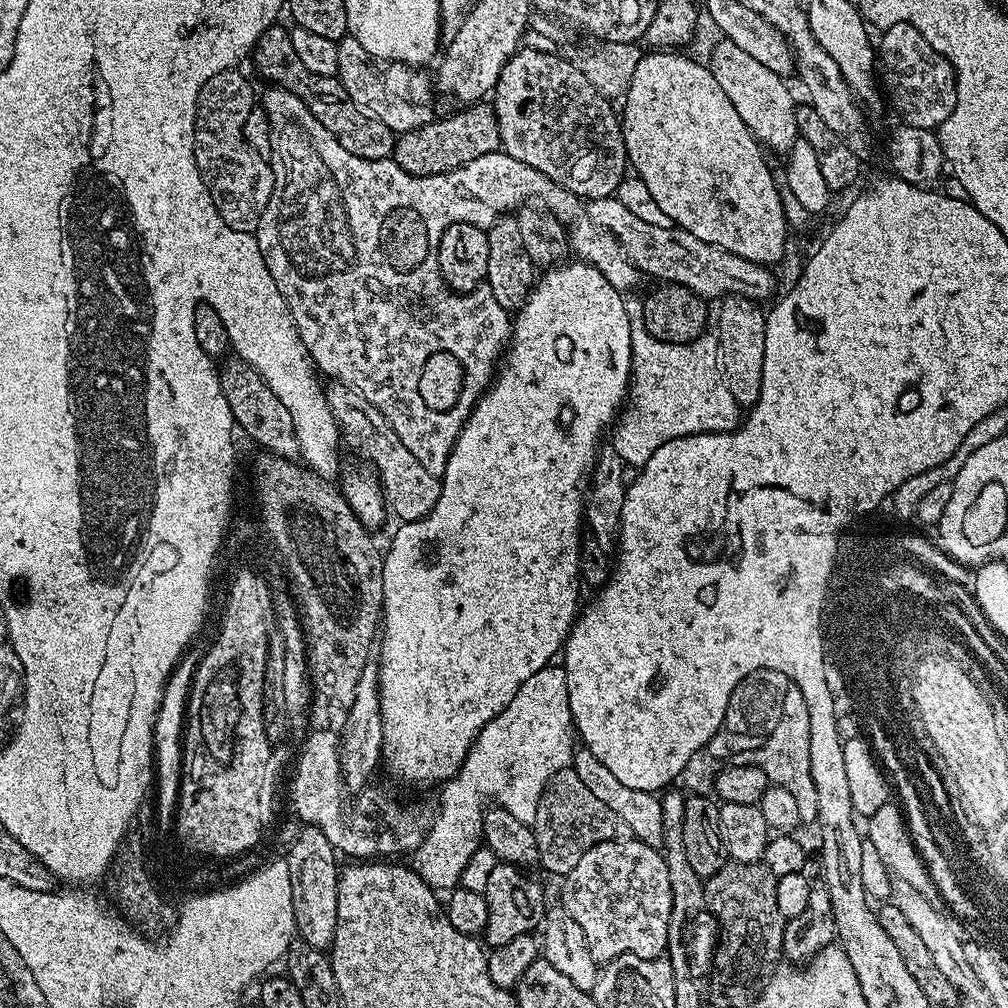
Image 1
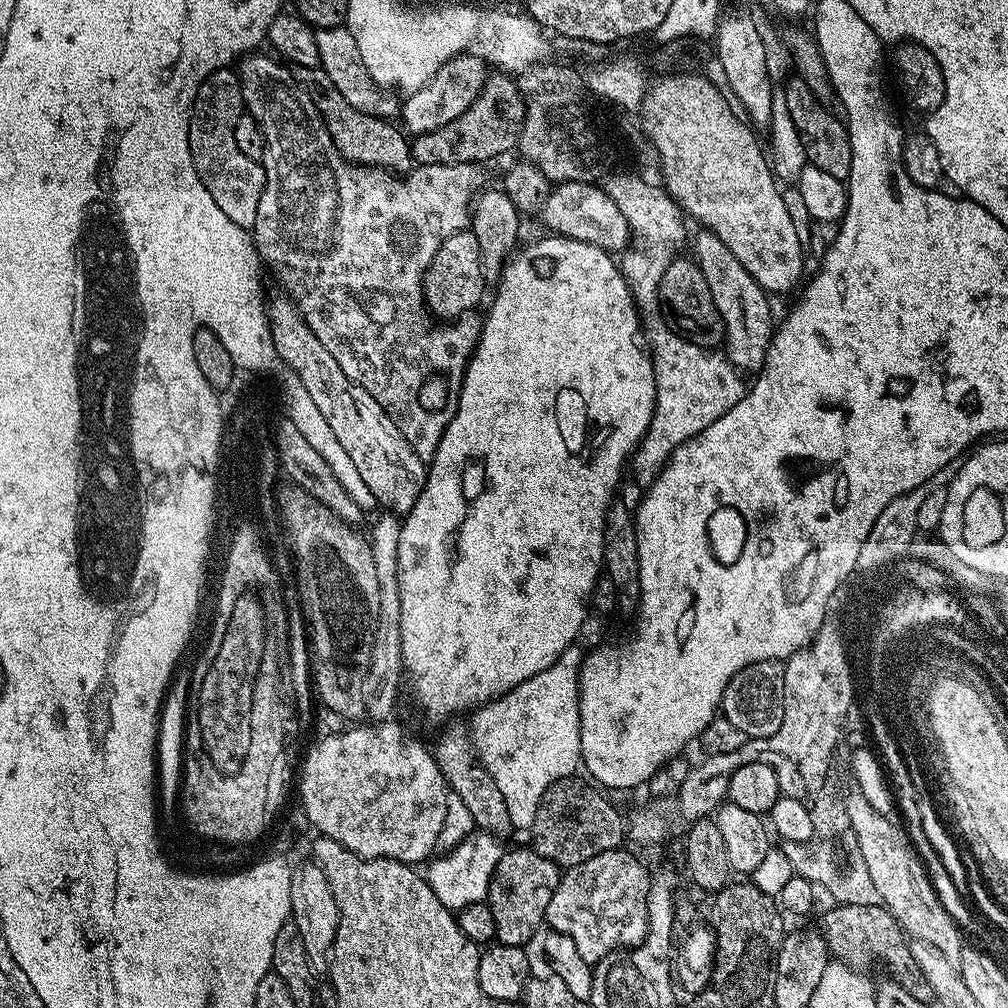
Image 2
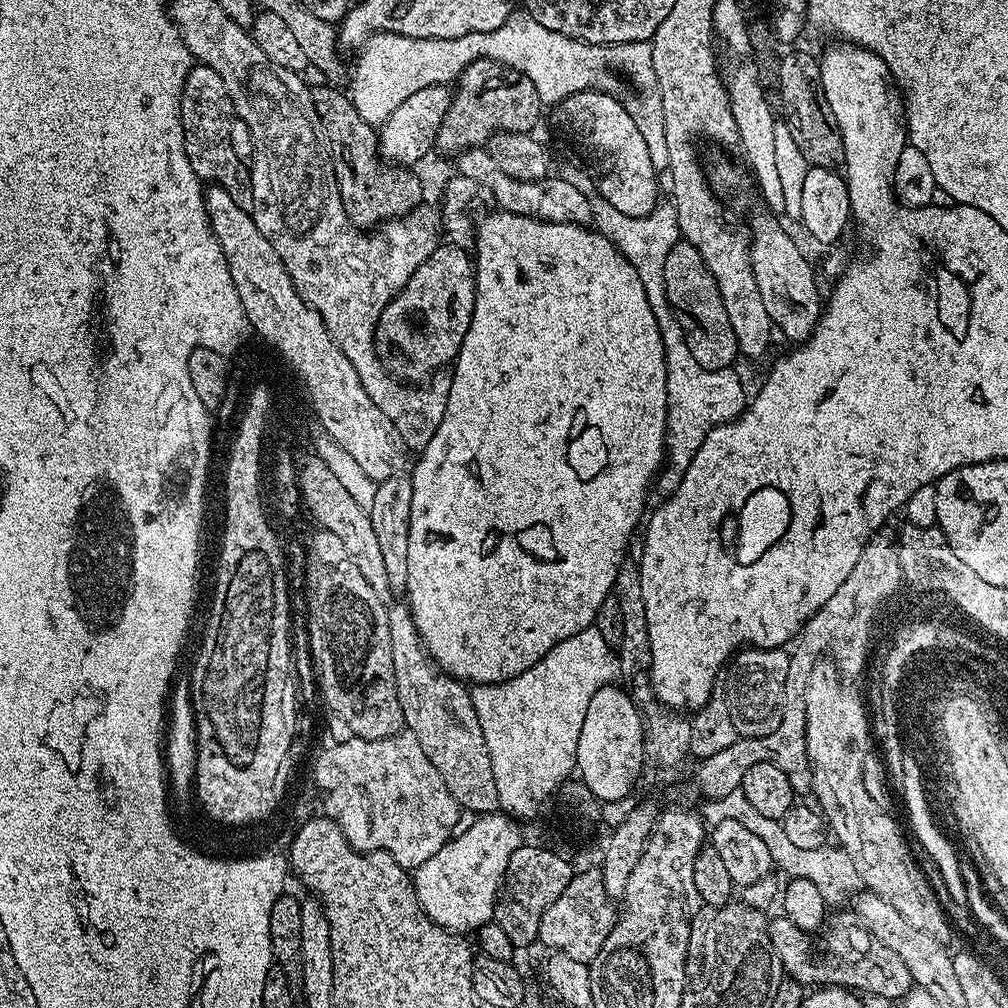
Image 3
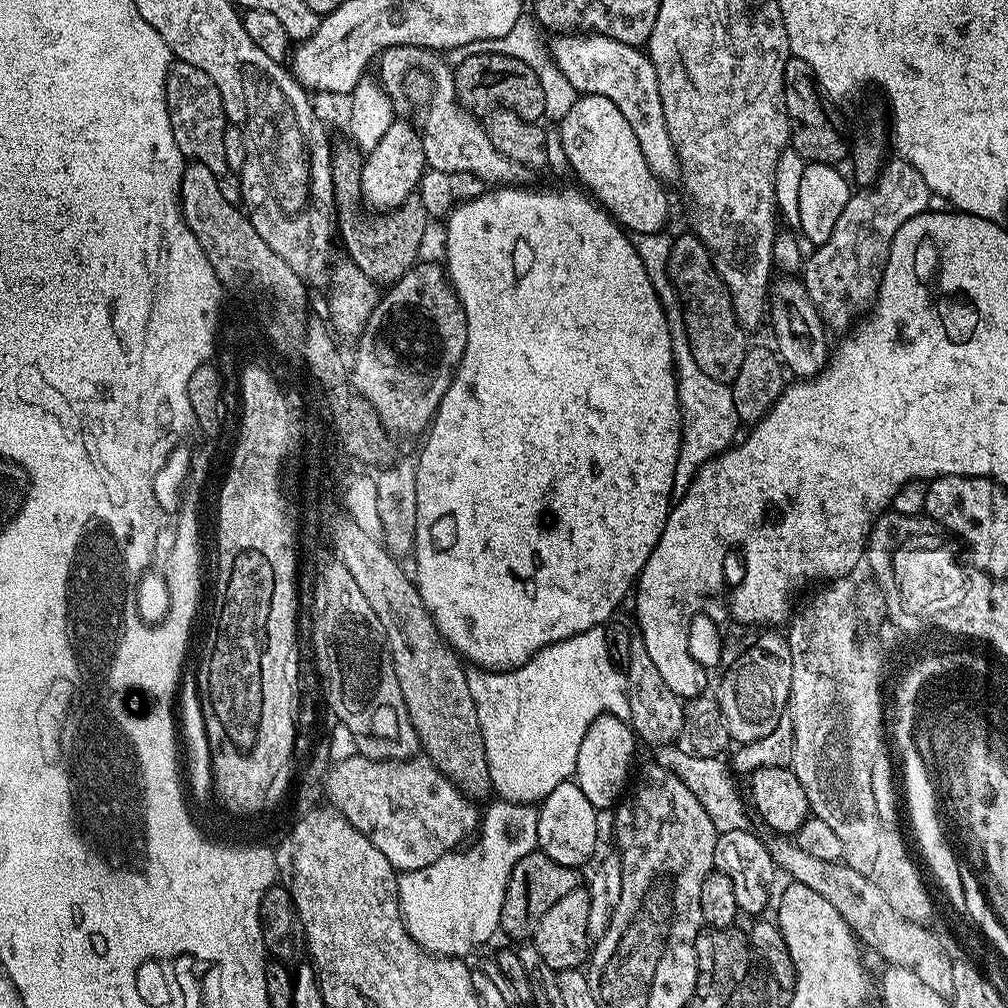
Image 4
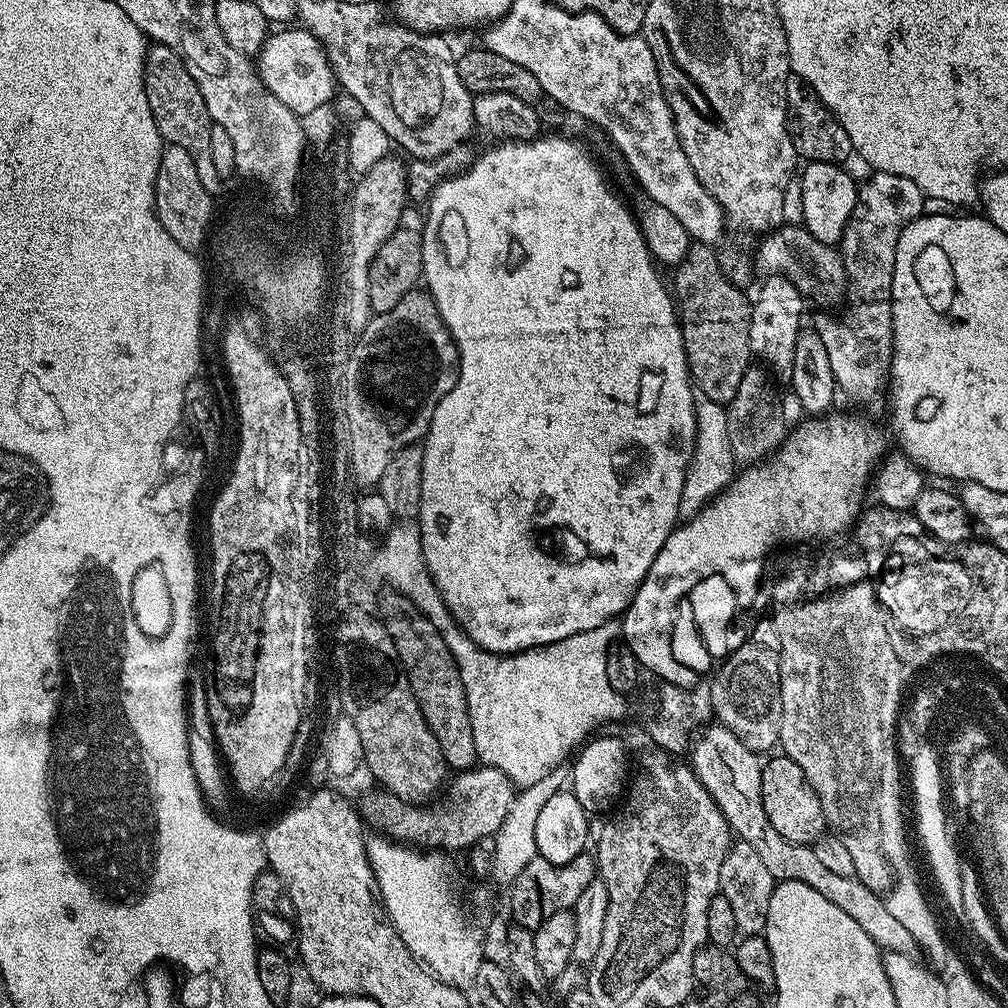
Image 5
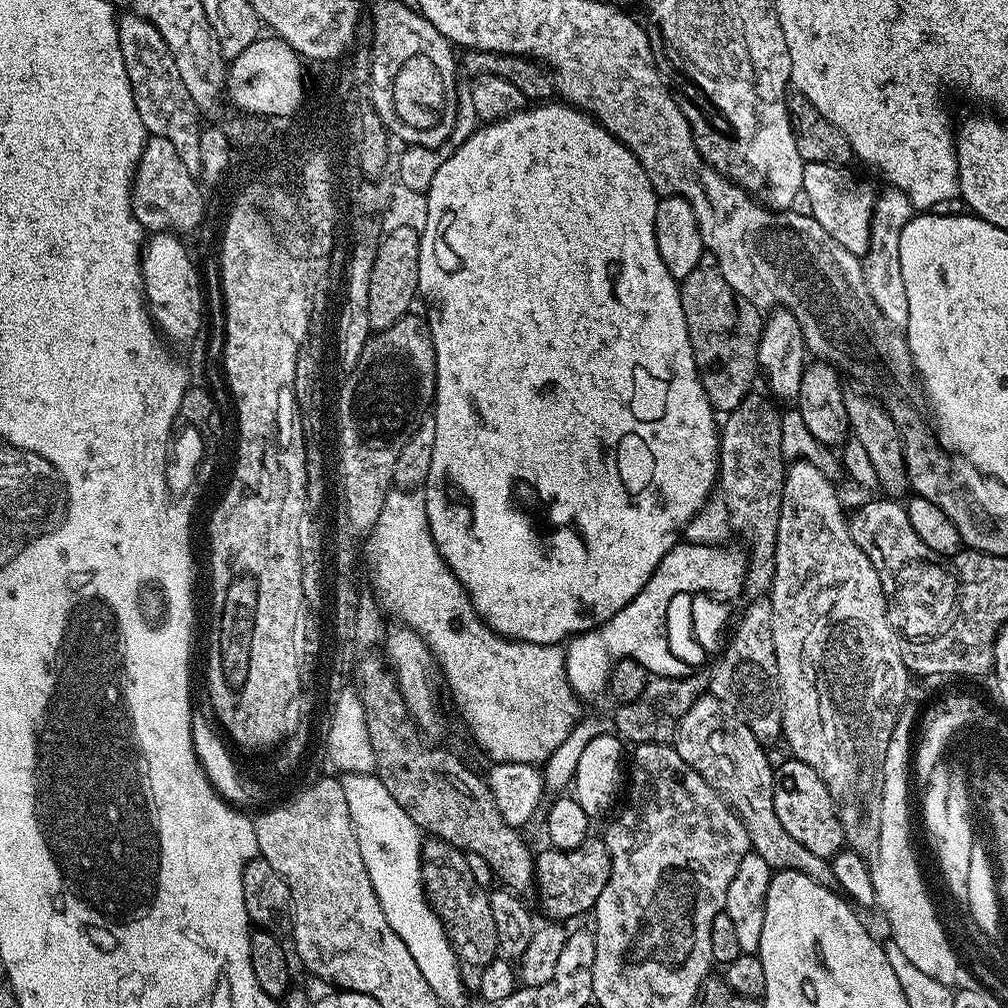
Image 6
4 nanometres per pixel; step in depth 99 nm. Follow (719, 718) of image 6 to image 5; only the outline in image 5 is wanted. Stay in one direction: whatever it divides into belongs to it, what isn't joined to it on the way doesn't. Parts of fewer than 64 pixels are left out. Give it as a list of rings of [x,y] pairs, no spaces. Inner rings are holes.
[[[719,722],[709,723],[703,731],[705,732],[697,738],[696,745],[691,745],[690,767],[722,810],[729,828],[739,839],[754,846],[758,858],[762,858],[762,863],[766,865],[766,870],[770,870],[772,877],[777,882],[806,882],[806,886],[818,890],[822,898],[834,902],[838,910],[850,914],[850,918],[854,918],[854,922],[858,922],[858,926],[862,926],[862,930],[866,930],[866,934],[870,934],[870,938],[874,938],[874,942],[884,952],[915,953],[917,946],[910,930],[906,930],[895,920],[894,914],[890,914],[885,897],[881,893],[870,891],[855,876],[834,874],[825,864],[818,862],[811,846],[790,842],[782,838],[782,834],[778,834],[774,826],[770,826],[770,818],[766,818],[766,806],[762,806],[761,757],[751,752],[729,728],[725,728]]]

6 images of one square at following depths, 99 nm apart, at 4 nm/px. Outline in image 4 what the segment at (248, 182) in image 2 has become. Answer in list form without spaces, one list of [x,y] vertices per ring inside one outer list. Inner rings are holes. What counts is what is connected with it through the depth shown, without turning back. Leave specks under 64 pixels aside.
[[[176,60],[168,69],[166,78],[166,106],[170,114],[170,126],[174,130],[174,142],[178,142],[178,150],[182,150],[182,154],[189,161],[208,166],[220,180],[222,198],[226,198],[226,202],[239,205],[240,177],[230,174],[226,154],[222,150],[226,127],[224,103],[220,88],[210,82],[210,74],[206,74],[206,70],[198,70],[198,66],[190,66],[185,60]]]

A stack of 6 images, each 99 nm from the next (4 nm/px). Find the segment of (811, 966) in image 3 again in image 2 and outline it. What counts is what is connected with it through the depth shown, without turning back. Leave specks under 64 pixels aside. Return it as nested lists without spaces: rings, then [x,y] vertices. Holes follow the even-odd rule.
[[[839,903],[825,912],[820,926],[824,938],[835,959],[855,971],[865,971],[872,962],[872,956],[888,964],[895,976],[895,981],[906,989],[912,997],[925,1006],[931,1005],[936,995],[916,962],[911,943],[899,922],[883,904],[876,906],[852,905]]]

